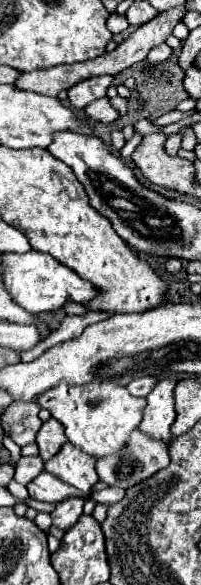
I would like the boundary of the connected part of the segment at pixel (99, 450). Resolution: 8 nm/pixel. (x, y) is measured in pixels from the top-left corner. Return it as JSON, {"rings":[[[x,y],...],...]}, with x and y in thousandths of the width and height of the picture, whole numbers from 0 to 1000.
{"rings":[[[433,655],[433,658],[284,658],[274,665],[224,668],[184,689],[254,703],[254,709],[313,723],[333,750],[383,768],[443,774],[453,781],[532,781],[542,774],[592,774],[632,761],[652,740],[711,720],[721,682],[662,679],[632,662],[572,655]]]}

